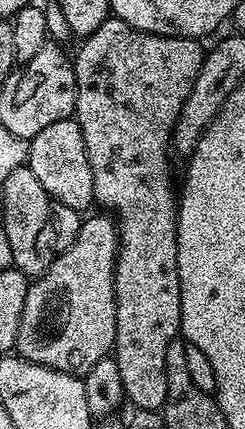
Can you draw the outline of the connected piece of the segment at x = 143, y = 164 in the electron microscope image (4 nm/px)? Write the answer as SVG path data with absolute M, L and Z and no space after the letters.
M110 16L106 22L99 24L99 28L95 28L95 32L88 34L86 38L80 43L81 47L77 50L77 58L72 59L73 71L75 72L75 80L77 81L77 108L75 111L75 121L79 124L79 128L83 132L83 144L87 148L87 156L91 164L91 176L95 184L95 192L93 193L94 203L102 211L108 212L115 219L117 224L117 263L115 264L115 272L113 273L113 287L115 288L115 320L117 321L117 331L115 332L115 340L113 341L112 353L117 359L119 364L119 377L123 380L123 388L125 389L125 396L130 407L139 410L155 410L160 411L164 407L167 400L167 372L165 371L165 357L167 356L167 344L171 344L171 340L178 337L182 333L181 328L181 285L179 284L179 268L177 267L177 208L179 205L179 194L175 189L173 190L173 170L169 166L165 166L165 150L167 154L167 147L173 141L173 125L179 116L179 108L183 108L183 100L187 100L187 92L191 92L191 84L195 84L195 76L199 76L199 68L203 64L206 56L206 51L201 50L202 43L196 38L175 38L171 34L151 34L147 30L136 30L131 28L131 24L127 24L123 20Z

